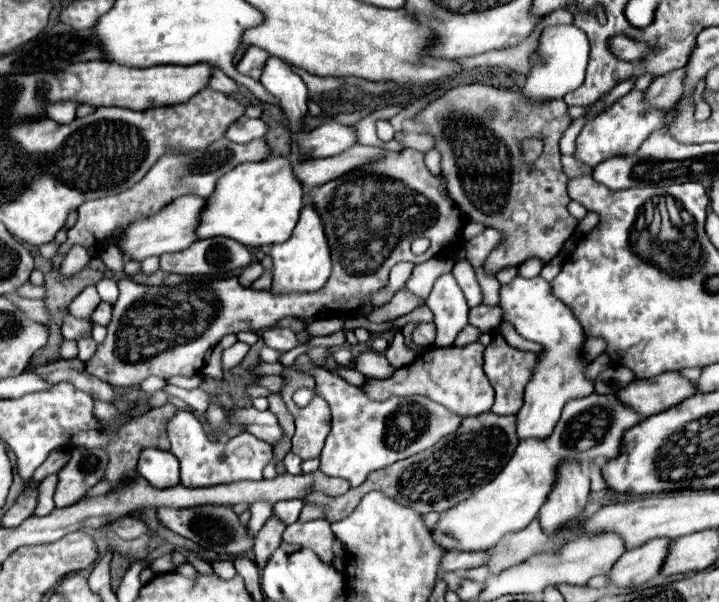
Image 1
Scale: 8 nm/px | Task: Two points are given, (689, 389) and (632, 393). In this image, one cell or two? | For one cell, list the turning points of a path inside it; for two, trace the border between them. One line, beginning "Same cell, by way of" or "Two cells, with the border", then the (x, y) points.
Same cell, by way of (660, 390)

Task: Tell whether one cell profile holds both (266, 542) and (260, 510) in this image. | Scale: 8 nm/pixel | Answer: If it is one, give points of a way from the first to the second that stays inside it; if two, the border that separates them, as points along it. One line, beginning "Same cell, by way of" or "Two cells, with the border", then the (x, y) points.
Two cells, with the border (254, 539), (254, 537), (258, 534), (258, 531), (265, 525), (265, 522), (267, 522), (267, 520), (272, 515)

